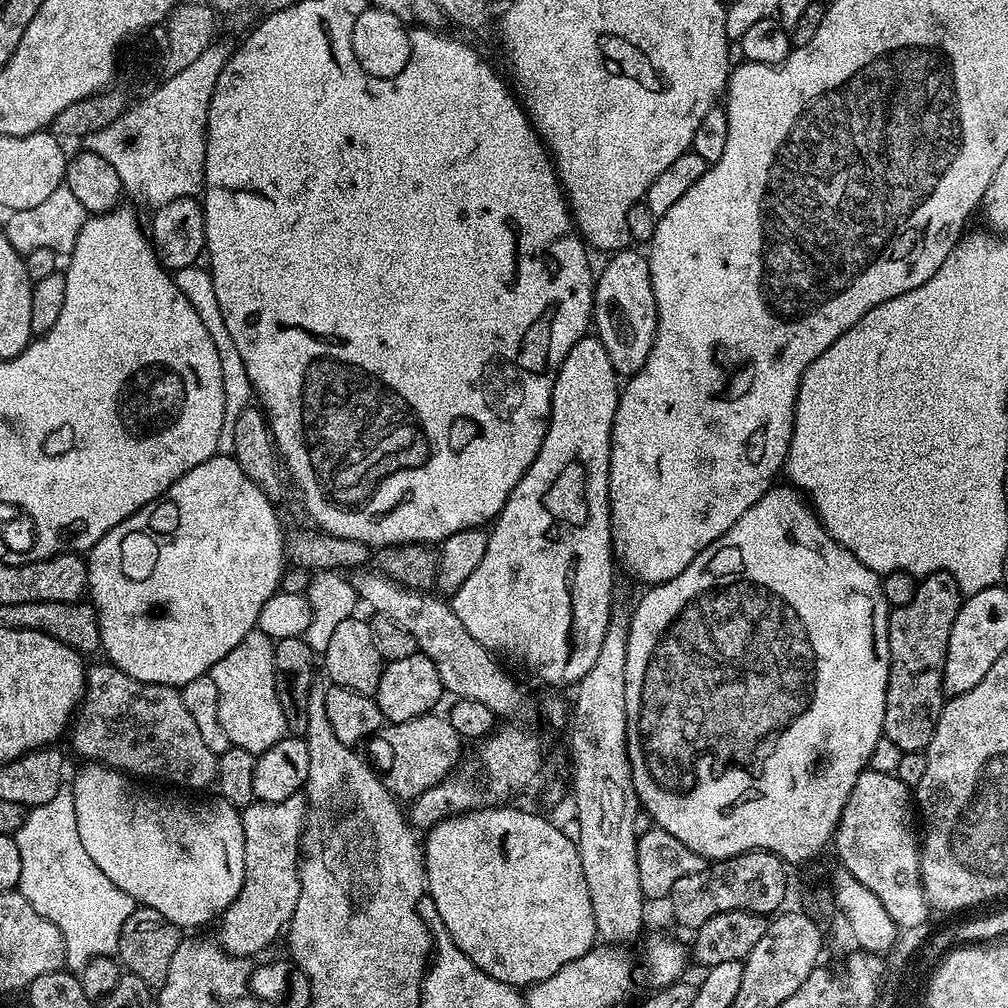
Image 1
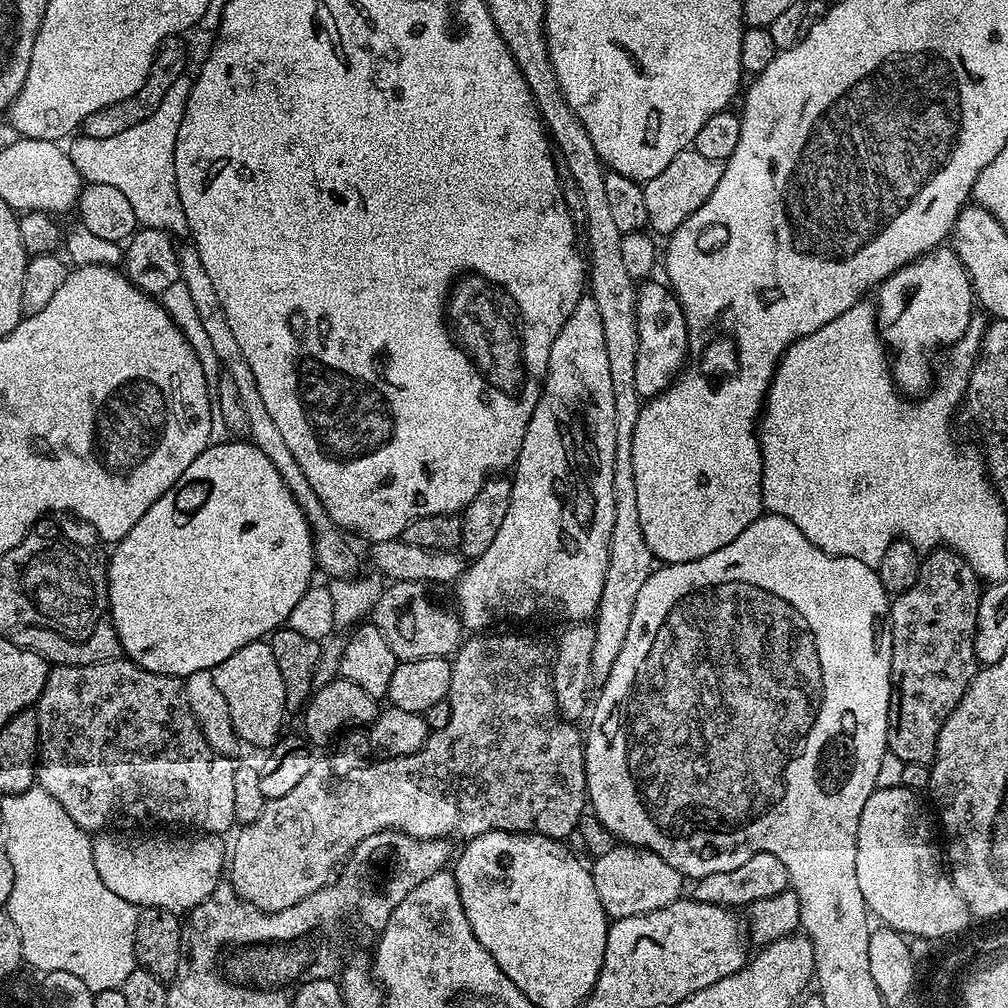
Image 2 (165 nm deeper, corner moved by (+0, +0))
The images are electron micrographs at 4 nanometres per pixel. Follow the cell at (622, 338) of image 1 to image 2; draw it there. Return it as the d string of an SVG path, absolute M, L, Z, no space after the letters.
M654 279L641 283L636 294L638 354L634 362L634 386L641 398L665 392L668 385L677 379L688 354L688 323L676 300L676 293L667 283L659 284Z

